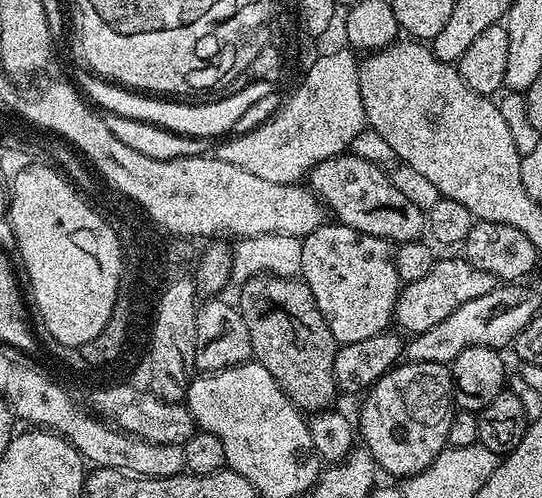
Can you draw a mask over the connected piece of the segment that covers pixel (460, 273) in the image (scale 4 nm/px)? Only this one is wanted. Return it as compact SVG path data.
M441 257L434 264L434 268L430 268L430 272L422 276L422 280L401 285L400 294L396 298L395 325L400 325L399 329L405 335L421 334L426 332L426 328L434 328L434 324L446 320L446 316L454 312L454 308L462 308L462 304L478 300L478 296L486 296L486 292L495 290L497 285L498 280L493 274L482 272L482 268L474 268L474 264L470 264L467 258Z

